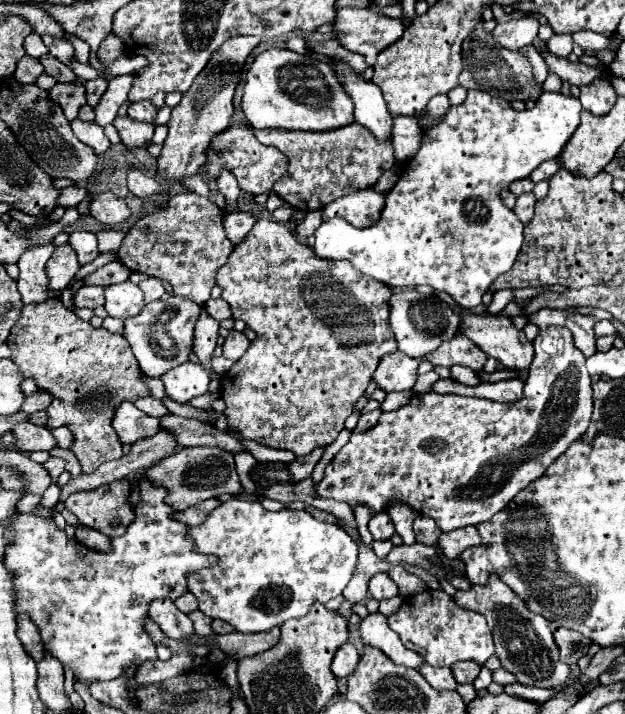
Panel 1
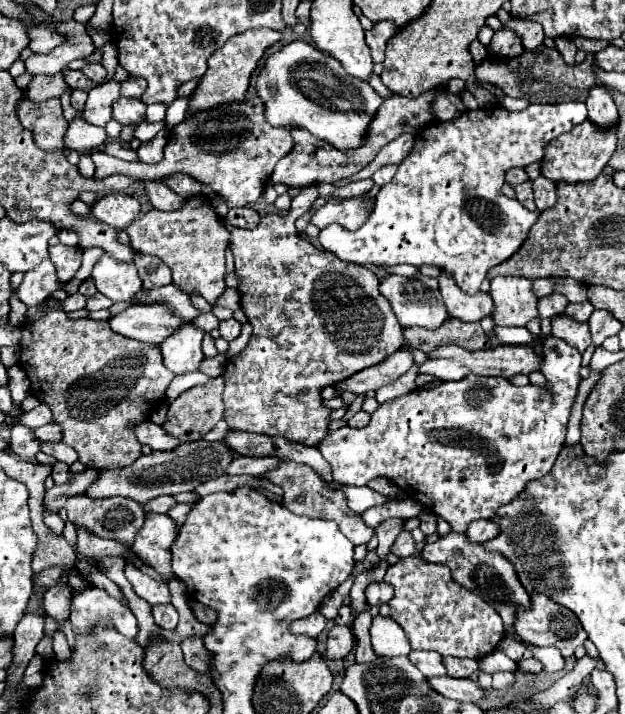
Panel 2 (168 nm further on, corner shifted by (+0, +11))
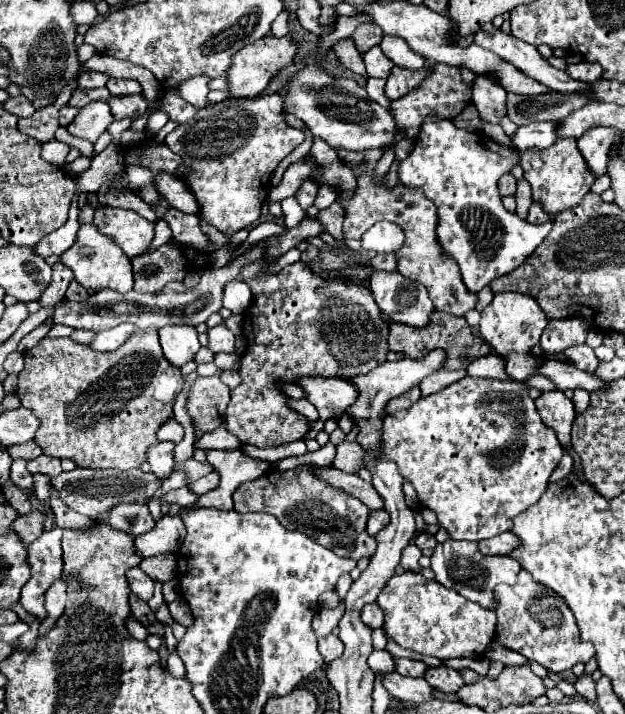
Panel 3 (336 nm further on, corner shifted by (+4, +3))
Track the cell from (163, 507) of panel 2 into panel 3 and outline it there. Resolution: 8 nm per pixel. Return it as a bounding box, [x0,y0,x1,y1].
[98,505,154,537]

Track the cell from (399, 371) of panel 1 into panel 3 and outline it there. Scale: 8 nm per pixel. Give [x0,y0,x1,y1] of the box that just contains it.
[298,377,358,439]

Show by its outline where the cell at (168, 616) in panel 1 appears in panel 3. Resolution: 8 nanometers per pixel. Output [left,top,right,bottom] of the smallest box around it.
[126,567,154,601]

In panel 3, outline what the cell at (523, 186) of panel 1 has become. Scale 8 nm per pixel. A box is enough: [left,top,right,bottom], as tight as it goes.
[498,173,516,195]

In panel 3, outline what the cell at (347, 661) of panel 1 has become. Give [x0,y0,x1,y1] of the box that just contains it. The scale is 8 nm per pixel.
[318,635,344,665]

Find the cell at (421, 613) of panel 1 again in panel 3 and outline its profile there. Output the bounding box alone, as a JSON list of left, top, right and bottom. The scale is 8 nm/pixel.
[376,571,496,657]

